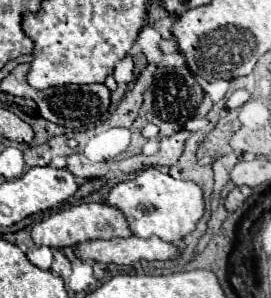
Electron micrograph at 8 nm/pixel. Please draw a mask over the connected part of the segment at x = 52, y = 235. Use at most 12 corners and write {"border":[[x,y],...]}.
{"border":[[80,203],[32,227],[32,241],[70,247],[130,237],[108,203]]}

